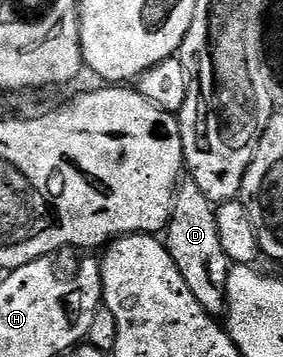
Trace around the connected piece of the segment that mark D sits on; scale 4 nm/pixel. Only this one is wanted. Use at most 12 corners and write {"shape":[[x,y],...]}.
{"shape":[[196,183],[174,195],[168,252],[208,315],[228,310],[233,264]]}

